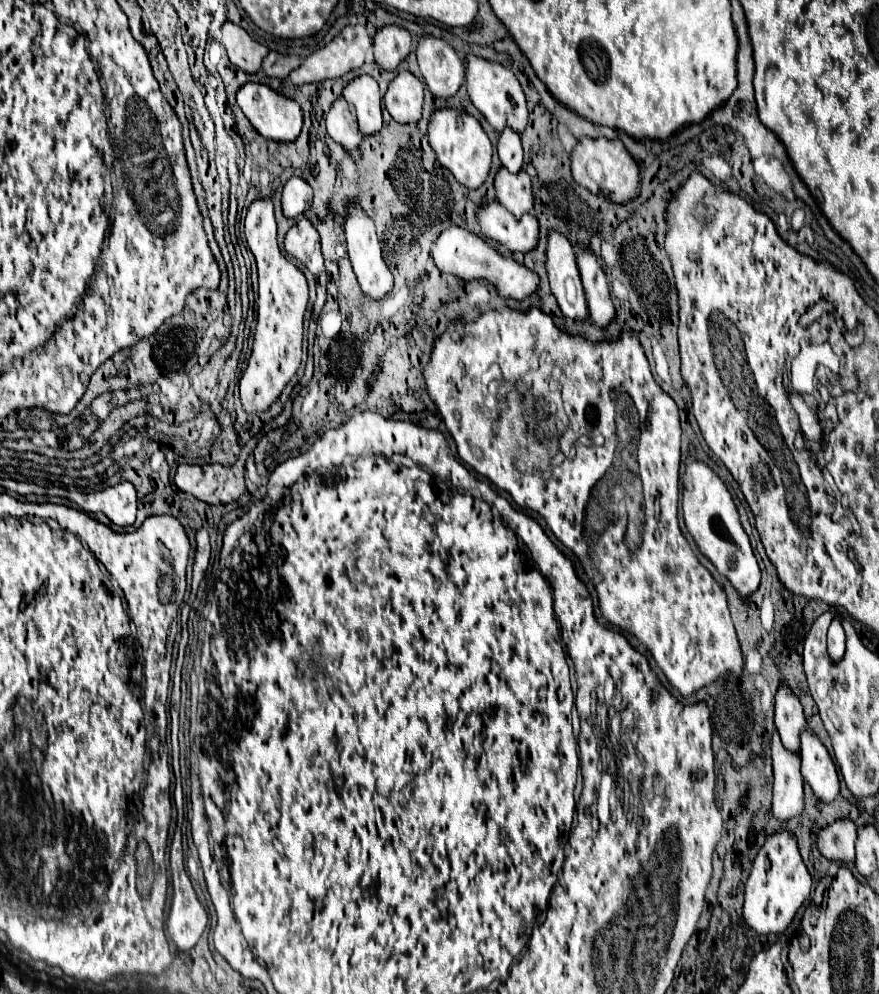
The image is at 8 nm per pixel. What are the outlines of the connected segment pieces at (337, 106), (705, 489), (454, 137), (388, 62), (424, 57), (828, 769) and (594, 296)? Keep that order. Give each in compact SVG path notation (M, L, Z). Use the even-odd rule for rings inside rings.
M337 98L333 102L333 106L327 114L327 132L345 150L353 150L361 144L363 134L357 128L355 110L347 104L345 98Z
M693 460L685 466L685 474L681 476L681 494L685 528L695 540L699 552L703 552L703 556L707 556L713 562L717 572L731 582L739 598L743 602L749 602L749 596L759 588L761 570L757 566L755 554L749 544L749 536L741 526L739 512L727 486L707 464Z
M435 110L431 112L431 120L429 120L429 144L435 150L439 162L451 170L451 174L467 188L479 188L487 176L489 176L489 168L491 168L491 142L485 134L485 130L481 128L481 124L459 110Z
M383 26L373 40L375 62L385 70L395 70L411 52L411 34L401 26Z
M421 36L415 54L425 86L435 98L453 96L465 82L465 64L445 40Z
M803 730L799 734L799 756L801 756L801 774L805 782L813 788L819 800L831 802L839 794L839 778L835 764L827 748L819 742L813 730Z
M589 250L577 252L577 264L585 288L585 298L589 304L589 318L599 326L607 328L615 320L615 306L611 302L609 284L605 272L601 270L599 258Z

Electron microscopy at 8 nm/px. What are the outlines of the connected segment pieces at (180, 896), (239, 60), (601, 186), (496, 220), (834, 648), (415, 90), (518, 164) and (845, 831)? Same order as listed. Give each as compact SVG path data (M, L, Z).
M175 826L175 832L173 832L173 838L171 838L171 846L169 846L169 870L171 870L171 886L173 886L173 896L171 896L171 902L169 902L169 910L167 910L167 932L171 936L171 940L175 942L175 946L181 950L181 952L187 952L191 950L197 940L201 938L203 930L207 928L207 914L205 914L205 908L201 906L201 902L197 900L197 894L189 882L189 876L185 872L185 866L183 866L183 850L181 850L181 828Z
M225 22L223 28L221 28L221 42L227 50L227 56L229 60L249 72L249 74L255 74L261 70L261 62L263 58L269 54L269 48L255 42L241 26L233 24L233 22Z
M583 138L577 148L571 152L571 172L577 184L587 188L593 194L603 194L611 202L625 204L631 198L639 196L641 178L639 178L639 162L625 150L621 140L607 138Z
M487 202L477 214L481 234L491 238L511 252L529 252L539 242L539 222L533 214L515 220L499 202Z
M837 618L831 622L829 632L827 632L827 654L831 662L841 660L845 654L845 632Z
M401 70L383 96L385 110L399 124L415 124L423 112L423 84L409 70Z
M505 128L499 136L497 154L501 160L501 166L507 168L511 174L517 174L523 168L523 148L521 148L521 136L513 132L511 128Z
M841 818L817 832L817 850L825 858L851 864L855 858L855 840L857 826L851 820Z

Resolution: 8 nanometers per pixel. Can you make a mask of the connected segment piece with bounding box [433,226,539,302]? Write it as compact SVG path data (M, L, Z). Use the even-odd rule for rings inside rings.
M461 226L447 228L433 246L433 258L441 272L455 274L463 280L485 280L497 288L499 298L513 298L517 302L525 300L529 294L533 294L539 288L539 276L529 270L525 264L515 262L513 258L501 256L483 236L473 234Z

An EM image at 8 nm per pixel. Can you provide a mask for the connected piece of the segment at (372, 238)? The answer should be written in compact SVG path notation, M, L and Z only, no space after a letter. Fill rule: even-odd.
M349 204L347 208L347 218L345 218L345 238L347 238L347 254L353 266L353 272L357 276L357 282L363 290L365 296L379 300L383 298L391 288L393 288L393 272L383 260L381 254L381 242L377 240L375 234L375 224L373 220L359 208L359 204Z

